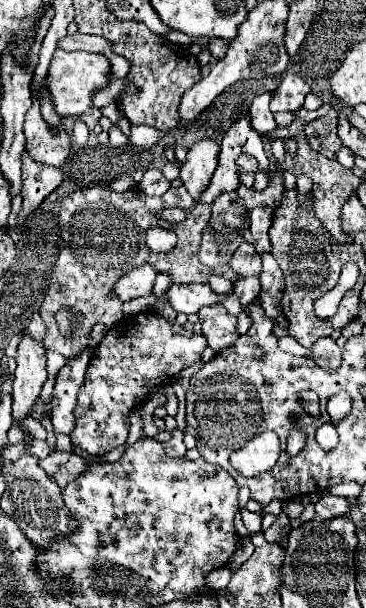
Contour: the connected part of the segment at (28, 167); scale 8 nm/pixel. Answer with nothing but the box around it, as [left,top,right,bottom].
[17,154,63,228]

